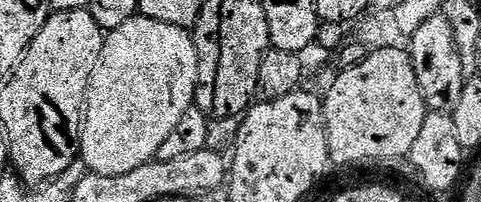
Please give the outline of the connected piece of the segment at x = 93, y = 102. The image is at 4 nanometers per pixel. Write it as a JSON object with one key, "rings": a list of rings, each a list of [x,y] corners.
{"rings":[[[143,16],[126,20],[126,24],[122,24],[122,28],[114,28],[107,31],[104,47],[98,56],[98,64],[94,64],[94,72],[90,76],[88,95],[84,97],[84,113],[80,123],[80,149],[78,156],[88,165],[89,171],[102,176],[122,176],[126,172],[134,172],[134,168],[142,168],[147,162],[153,161],[156,158],[158,148],[162,148],[166,136],[170,136],[170,132],[174,132],[174,128],[178,125],[178,120],[182,120],[183,114],[195,103],[197,80],[198,52],[196,51],[195,37],[189,31],[178,28],[174,24],[162,24],[162,20],[150,20]]]}

